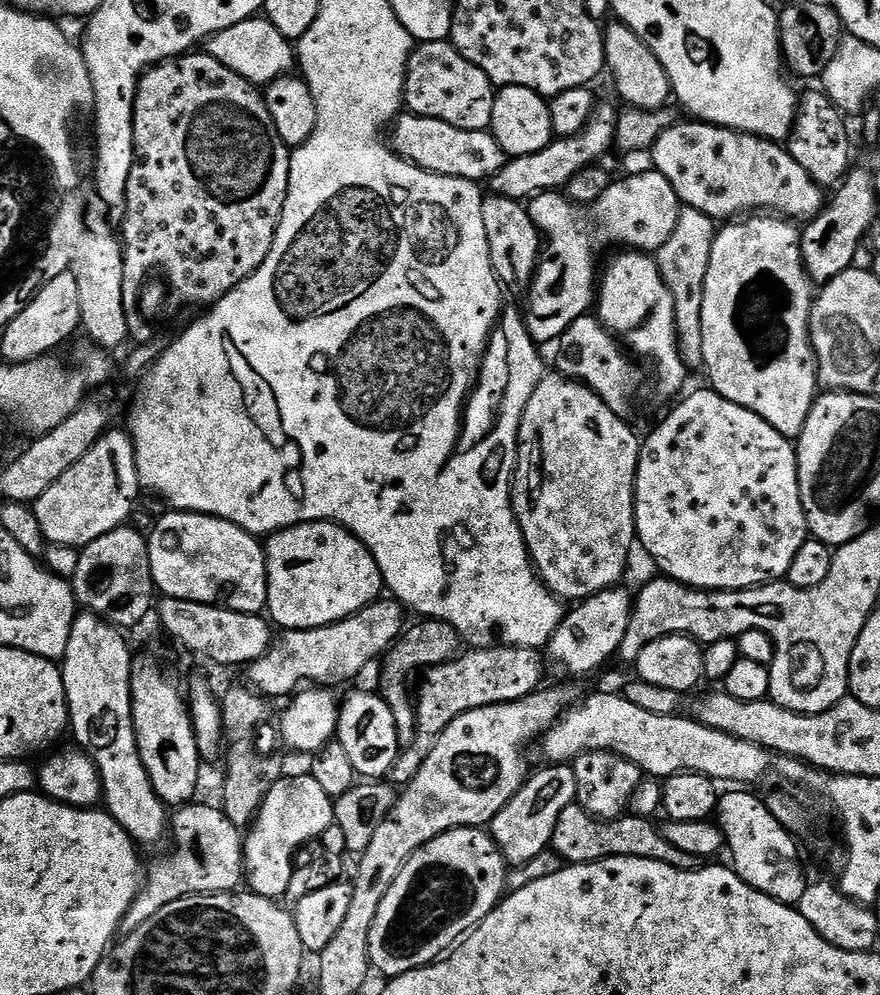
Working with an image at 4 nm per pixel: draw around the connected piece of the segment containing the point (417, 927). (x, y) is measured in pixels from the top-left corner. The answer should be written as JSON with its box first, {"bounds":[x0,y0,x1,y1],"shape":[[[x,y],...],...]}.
{"bounds":[370,827,509,978],"shape":[[[483,827],[455,828],[423,844],[400,867],[398,878],[394,878],[390,890],[386,890],[386,898],[382,898],[382,906],[378,906],[378,918],[374,918],[374,926],[370,926],[372,968],[380,971],[384,978],[391,978],[436,963],[504,899],[509,871],[499,846]]]}

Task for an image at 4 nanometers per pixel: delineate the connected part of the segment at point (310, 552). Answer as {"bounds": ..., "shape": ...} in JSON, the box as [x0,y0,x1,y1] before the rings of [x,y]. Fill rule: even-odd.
{"bounds":[266,520,385,630],"shape":[[[329,520],[283,528],[266,540],[268,562],[267,615],[284,630],[321,628],[354,615],[381,599],[385,591],[378,562],[353,532]]]}

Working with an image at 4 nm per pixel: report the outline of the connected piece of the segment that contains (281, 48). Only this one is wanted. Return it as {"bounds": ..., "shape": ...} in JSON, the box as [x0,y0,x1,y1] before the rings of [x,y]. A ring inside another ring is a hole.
{"bounds":[206,18,296,86],"shape":[[[267,18],[243,20],[226,30],[216,32],[206,41],[207,55],[218,58],[222,66],[234,70],[242,78],[257,86],[267,86],[289,75],[296,64],[295,49]]]}

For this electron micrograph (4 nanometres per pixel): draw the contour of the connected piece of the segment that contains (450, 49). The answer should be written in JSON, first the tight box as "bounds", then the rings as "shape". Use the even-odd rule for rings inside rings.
{"bounds":[404,40,496,131],"shape":[[[430,40],[421,43],[408,59],[404,83],[404,104],[416,116],[440,119],[450,126],[468,131],[485,131],[492,126],[492,107],[496,92],[490,78],[474,66],[451,42]]]}

